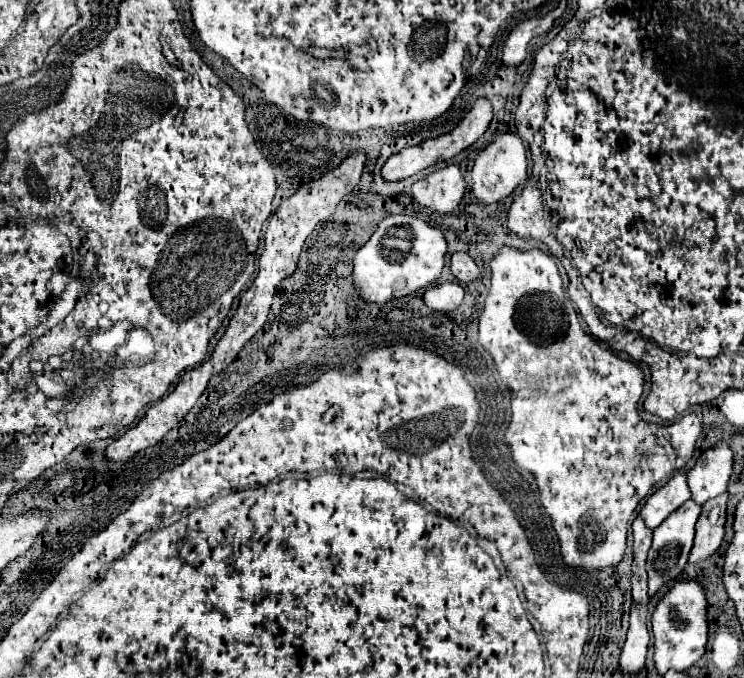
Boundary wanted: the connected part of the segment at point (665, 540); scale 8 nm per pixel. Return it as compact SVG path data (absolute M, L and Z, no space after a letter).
M688 499L684 505L680 505L670 517L666 517L662 521L662 525L658 525L654 529L654 543L650 547L650 553L648 553L648 563L646 563L646 571L648 571L648 587L650 587L650 595L658 593L668 581L676 579L684 565L688 563L688 555L690 555L690 549L694 545L694 525L696 525L696 519L700 517L700 511L702 507L698 503L694 503L692 499Z

